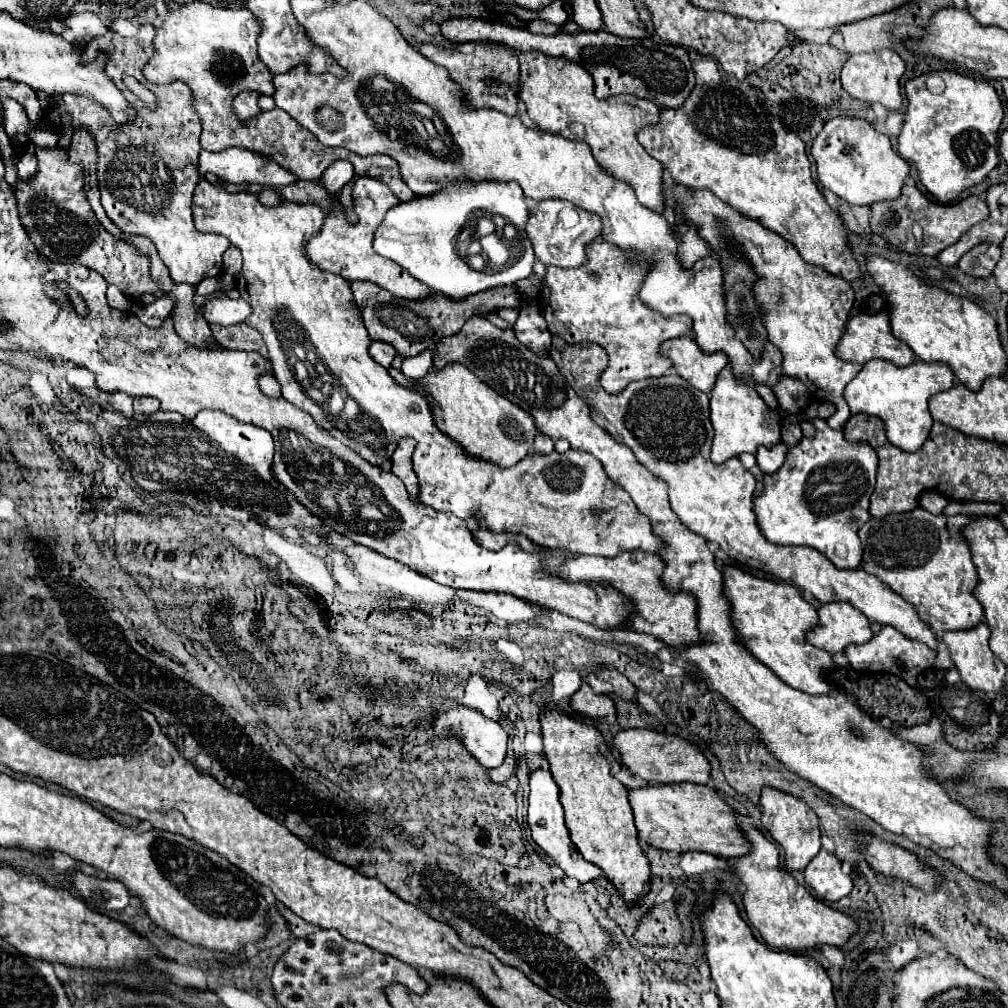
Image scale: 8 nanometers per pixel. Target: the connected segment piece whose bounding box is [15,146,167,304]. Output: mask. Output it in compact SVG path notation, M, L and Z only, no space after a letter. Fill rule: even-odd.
M35 146L35 156L39 164L37 174L27 180L17 178L15 186L19 218L35 248L51 262L83 264L85 268L99 272L107 284L119 286L119 290L135 304L153 304L157 298L167 296L163 290L159 290L159 284L151 278L149 256L143 254L131 242L105 232L101 222L95 218L95 212L87 202L87 194L83 190L85 186L83 168L69 160L69 148ZM37 182L59 182L59 200L49 200L45 196L33 198L31 186L33 184L37 186Z

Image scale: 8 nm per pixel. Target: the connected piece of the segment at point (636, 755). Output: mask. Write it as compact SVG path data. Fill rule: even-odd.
M631 728L615 734L613 748L621 756L621 764L631 772L641 776L649 784L673 784L673 782L709 782L709 762L699 752L699 748L679 736L659 734L647 728Z

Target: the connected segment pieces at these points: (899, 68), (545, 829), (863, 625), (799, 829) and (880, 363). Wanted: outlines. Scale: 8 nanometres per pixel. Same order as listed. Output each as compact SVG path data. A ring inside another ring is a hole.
M881 48L877 52L859 52L849 56L849 60L845 62L841 70L841 84L849 96L861 102L867 102L867 104L881 102L887 110L897 110L901 106L899 80L903 72L905 72L905 62L899 58L899 54L895 54L889 48Z
M535 770L531 772L531 792L529 792L529 814L527 814L527 824L531 830L531 836L535 840L535 844L555 862L563 868L567 878L575 878L581 884L591 882L595 878L601 876L601 870L595 864L589 864L575 848L575 844L569 838L569 832L565 828L565 814L559 802L559 788L555 784L555 780L551 778L549 770Z
M849 602L823 604L817 614L819 622L805 638L821 650L843 652L847 644L861 644L873 636L869 620Z
M763 788L761 792L761 822L763 828L771 834L771 838L783 848L785 852L785 868L787 870L803 870L811 858L821 850L821 828L815 812L795 796L777 792L775 788Z
M869 360L863 364L861 372L845 386L845 400L849 404L851 414L871 414L879 416L885 422L887 438L901 450L913 452L919 450L927 440L929 430L933 426L931 414L927 408L927 400L943 390L949 390L955 384L955 374L943 362L921 362L901 368L887 360Z

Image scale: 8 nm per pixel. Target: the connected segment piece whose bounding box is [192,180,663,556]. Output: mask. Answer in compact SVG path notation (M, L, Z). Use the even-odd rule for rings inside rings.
M201 180L194 190L192 211L193 222L201 232L223 234L243 252L243 270L241 278L237 276L237 290L253 308L253 314L245 322L263 336L283 398L309 412L313 420L331 436L377 466L381 466L381 426L397 426L395 434L415 438L417 446L413 452L413 470L419 478L423 504L439 512L453 512L463 520L481 516L493 532L521 532L539 546L563 548L571 554L617 556L623 550L661 550L663 542L651 532L649 520L637 512L629 494L605 476L599 460L591 454L579 450L567 450L563 454L551 452L547 456L527 454L515 466L499 468L467 454L453 438L435 426L427 400L417 392L399 386L389 376L389 370L369 356L367 350L371 340L365 332L361 312L353 302L351 282L343 276L321 272L307 258L305 244L309 236L319 232L325 220L325 214L317 204L281 202L277 206L265 206L253 192L229 192Z

